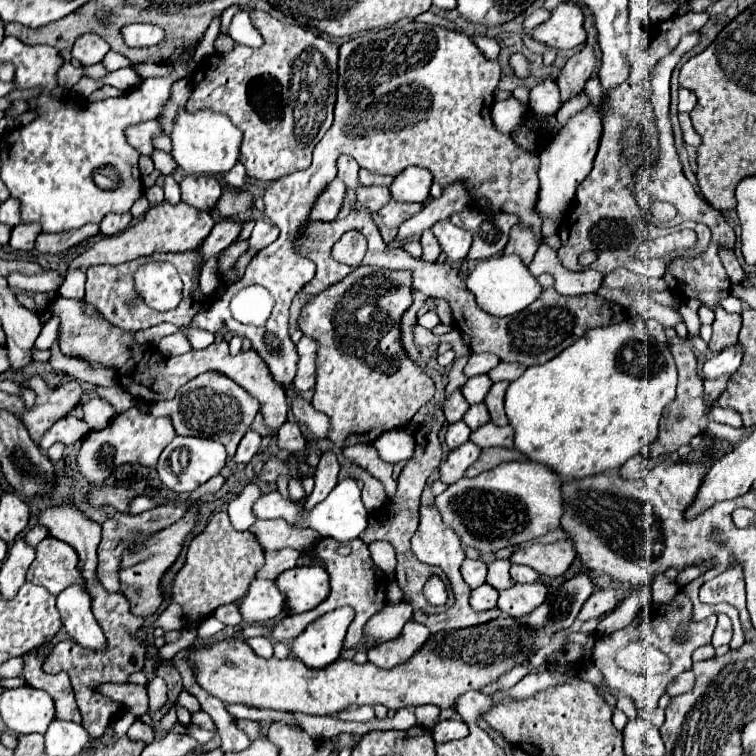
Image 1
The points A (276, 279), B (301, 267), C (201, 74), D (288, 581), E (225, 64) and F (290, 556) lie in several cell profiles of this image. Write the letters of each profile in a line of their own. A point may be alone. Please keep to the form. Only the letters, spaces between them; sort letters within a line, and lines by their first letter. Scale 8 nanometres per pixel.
A B
C E
D
F

